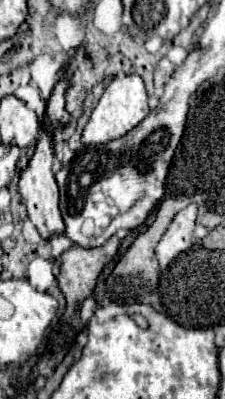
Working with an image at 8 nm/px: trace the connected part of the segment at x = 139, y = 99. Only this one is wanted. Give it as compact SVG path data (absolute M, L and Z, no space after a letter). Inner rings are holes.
M138 74L116 76L104 90L102 98L98 100L98 104L82 132L82 144L106 144L110 140L116 140L116 138L124 136L128 130L132 130L136 124L140 124L148 114L150 114L150 108L148 108L148 96L146 96L142 78Z

